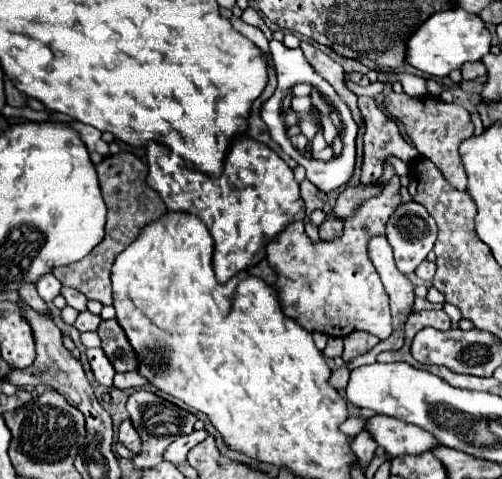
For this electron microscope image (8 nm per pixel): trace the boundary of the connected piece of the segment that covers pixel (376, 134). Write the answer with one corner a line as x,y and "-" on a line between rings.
359,96
359,110
361,110
361,116
365,120
365,136
363,136
365,148
363,148
363,166
361,166
361,182
363,184
377,182
377,178
383,172
383,160
389,154
395,154
403,162
411,162
411,160
415,160
419,156
419,152
415,150
415,146
411,146
409,142
403,140
395,118
387,118
387,110
383,110
383,106
377,104
375,98

